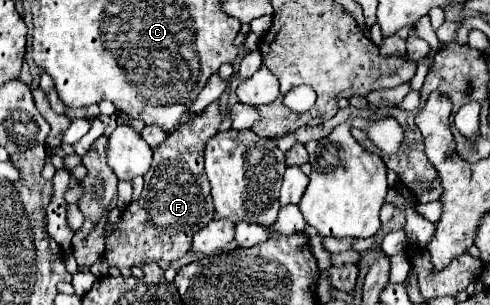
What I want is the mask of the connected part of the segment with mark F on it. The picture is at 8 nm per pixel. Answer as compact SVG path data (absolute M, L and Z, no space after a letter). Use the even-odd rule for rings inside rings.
M212 102L208 104L200 114L196 114L194 118L182 122L176 130L172 130L168 134L168 138L160 144L154 146L154 158L152 158L152 166L150 170L144 174L144 190L142 196L128 204L128 208L122 212L116 230L106 223L104 234L104 258L108 262L108 266L116 266L124 276L130 276L130 268L132 264L142 264L142 262L154 262L154 260L164 260L164 262L172 262L182 258L184 254L188 254L190 246L192 246L192 238L194 234L204 228L212 216L214 216L214 204L212 204L212 196L210 196L210 184L204 172L204 142L210 140L216 132L218 126L222 122L222 114L220 114L220 102Z

